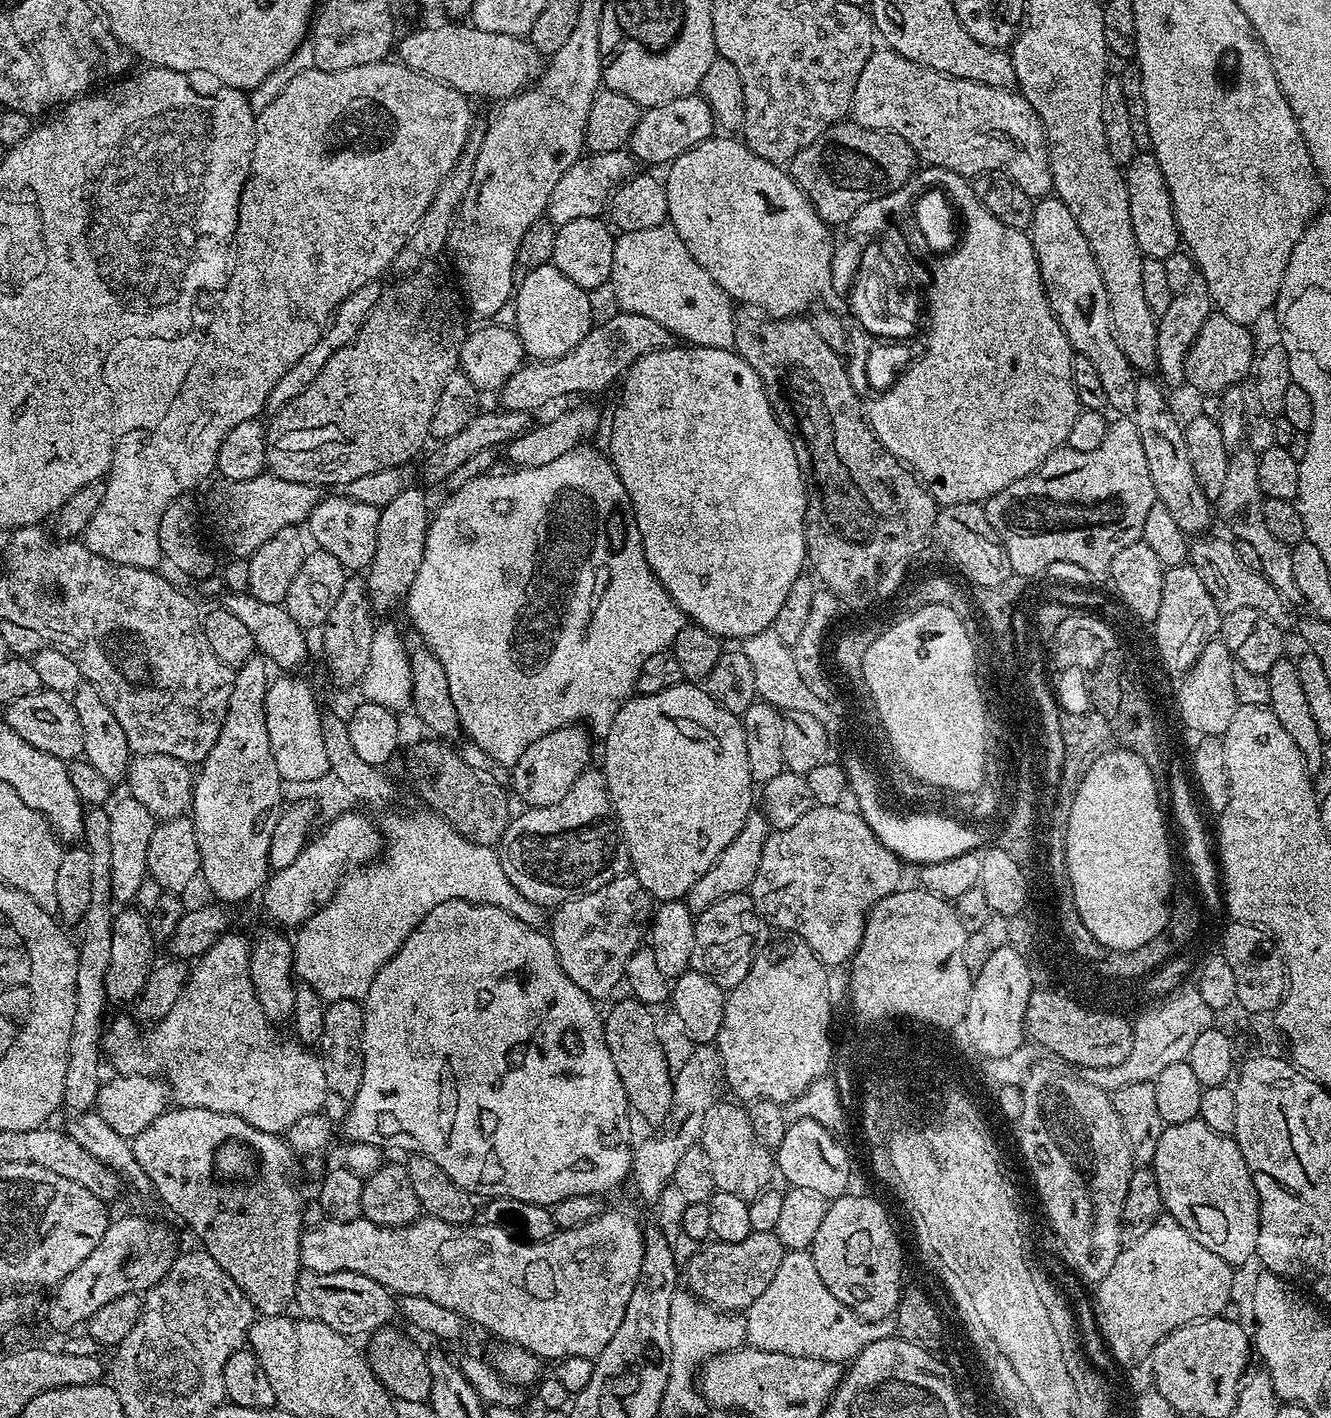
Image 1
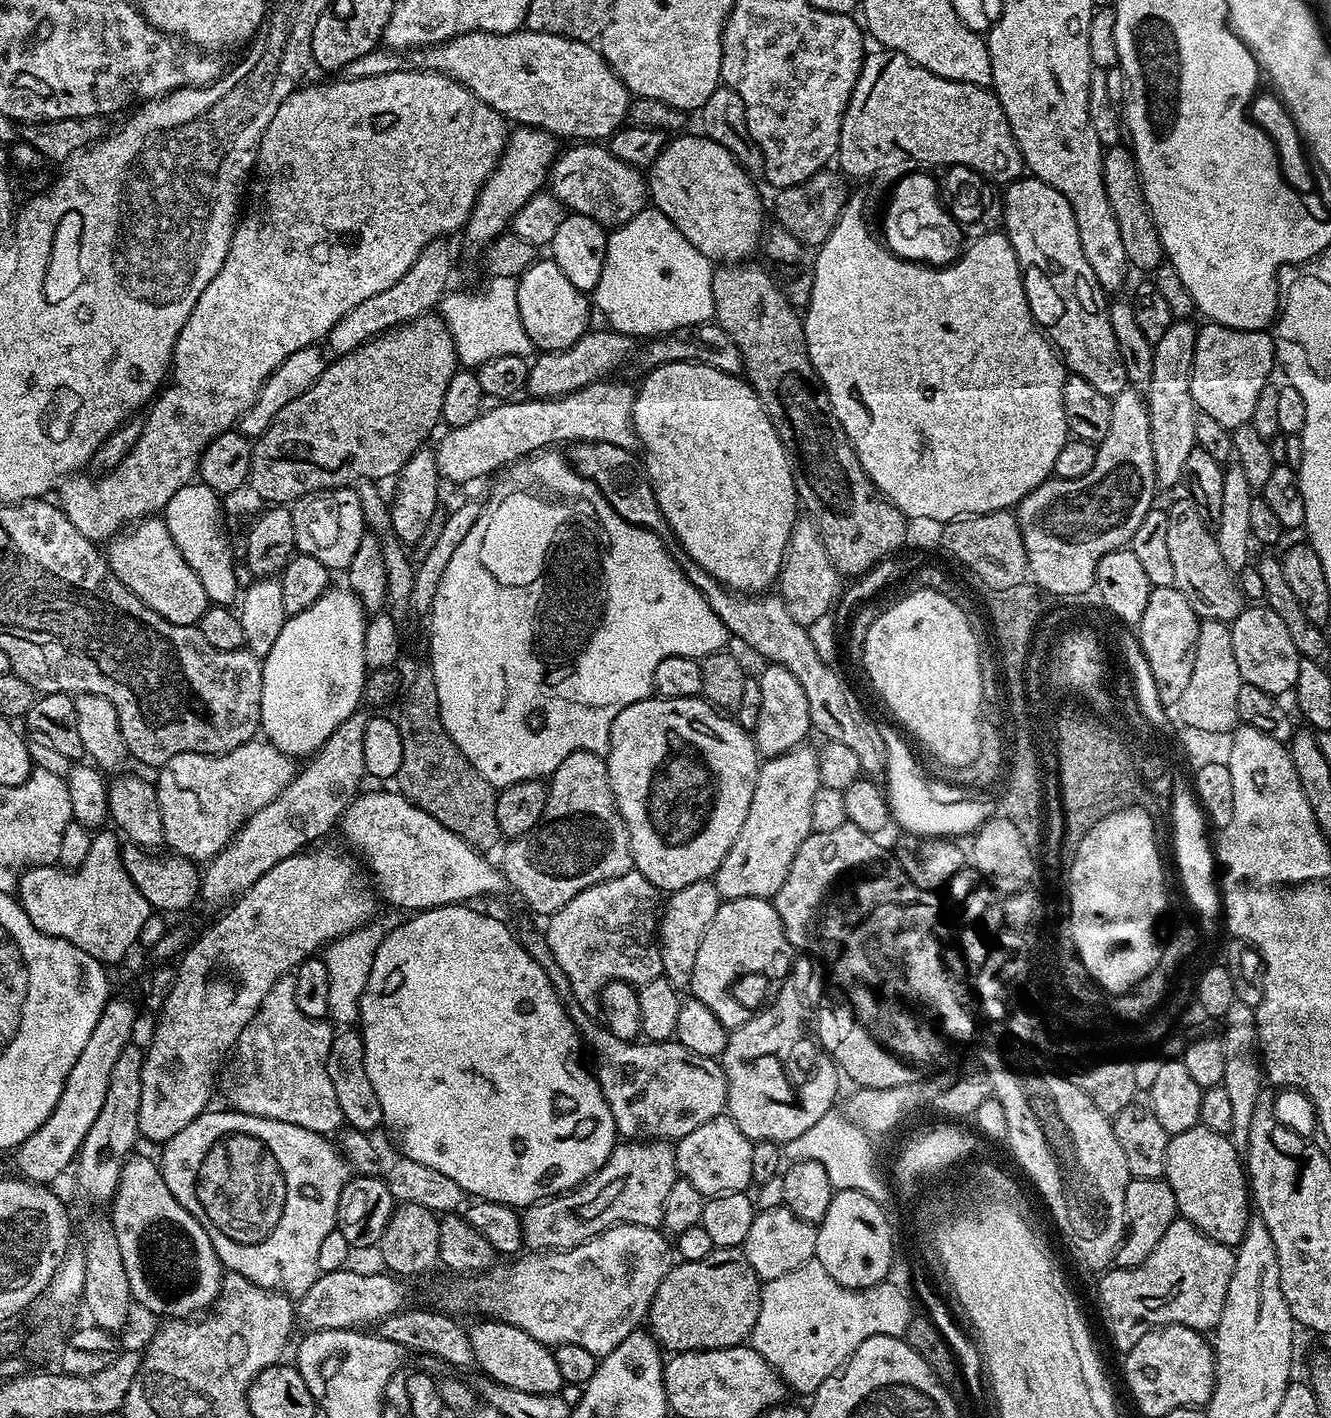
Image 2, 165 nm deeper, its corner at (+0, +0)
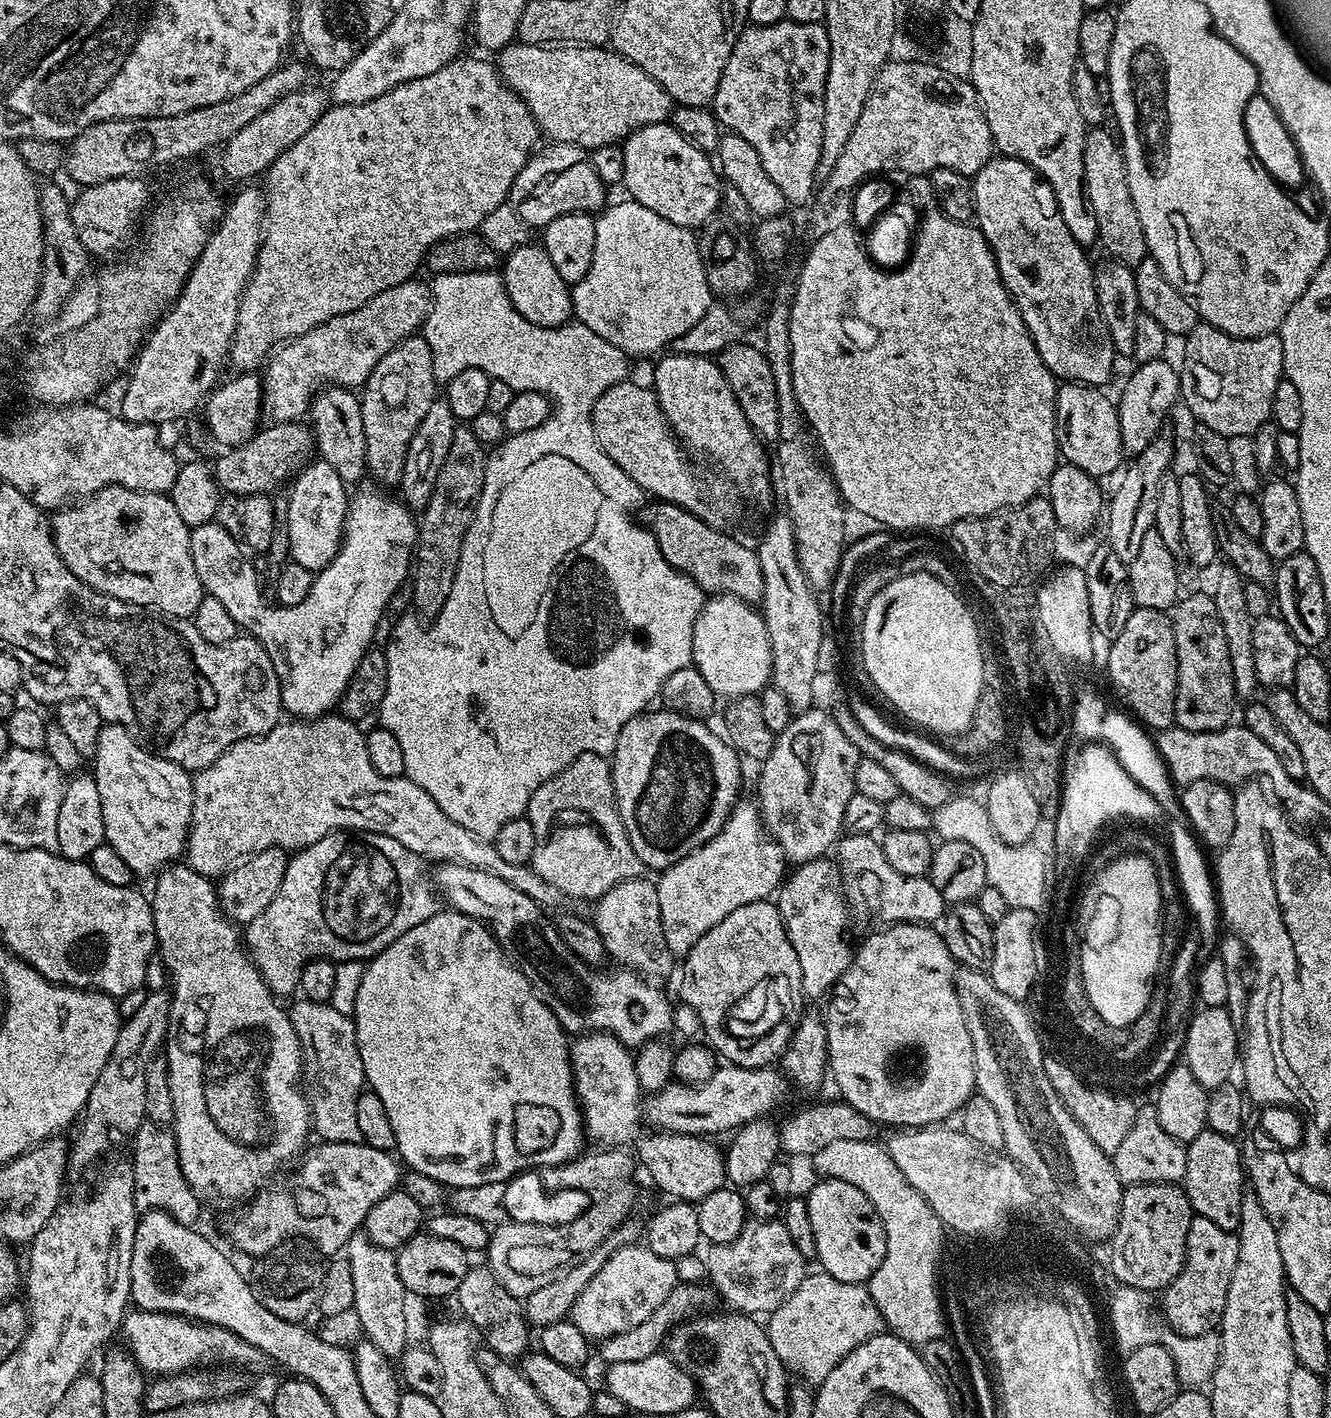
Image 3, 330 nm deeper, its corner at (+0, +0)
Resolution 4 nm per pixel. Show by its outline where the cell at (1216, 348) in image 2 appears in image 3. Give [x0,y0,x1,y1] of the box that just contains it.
[1178,322,1285,437]

